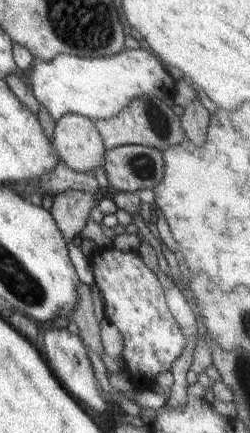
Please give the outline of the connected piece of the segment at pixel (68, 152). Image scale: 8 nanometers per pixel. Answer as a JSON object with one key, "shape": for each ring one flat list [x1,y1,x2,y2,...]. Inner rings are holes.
{"shape":[[68,113,56,121,52,148,72,170,88,173,102,166,105,143,95,121]]}

